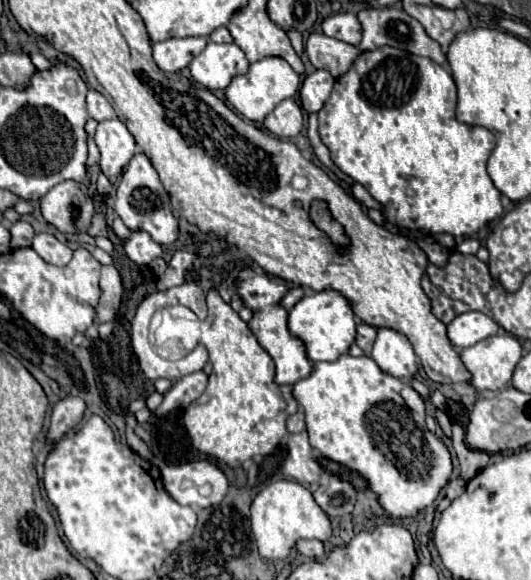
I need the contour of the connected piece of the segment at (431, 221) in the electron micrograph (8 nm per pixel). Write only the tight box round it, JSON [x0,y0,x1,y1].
[319,47,503,237]

